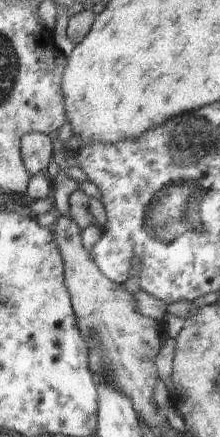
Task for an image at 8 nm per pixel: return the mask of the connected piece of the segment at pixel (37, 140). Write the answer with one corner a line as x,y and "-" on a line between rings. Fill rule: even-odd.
31,132
23,134
20,139
20,155
24,166
31,176
46,174
57,142
53,142
47,134

